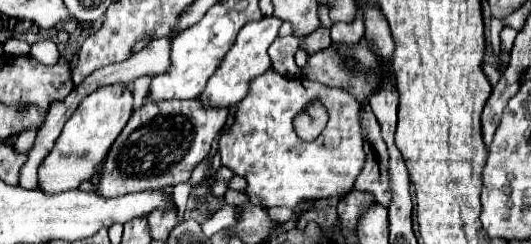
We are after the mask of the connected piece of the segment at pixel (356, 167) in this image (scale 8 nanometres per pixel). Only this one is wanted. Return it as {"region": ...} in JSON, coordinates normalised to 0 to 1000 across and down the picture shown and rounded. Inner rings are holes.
{"region":[[[501,291],[471,348],[471,381],[452,414],[444,496],[418,545],[411,578],[411,627],[418,676],[433,684],[444,717],[463,725],[463,791],[475,840],[486,848],[557,848],[584,807],[648,807],[667,783],[667,742],[689,676],[685,627],[685,529],[682,529],[682,430],[659,398],[648,365],[629,365],[576,316],[531,316],[520,291]],[[588,414],[603,414],[621,488],[614,529],[591,578],[569,578],[554,537],[554,480],[565,471]]]}

